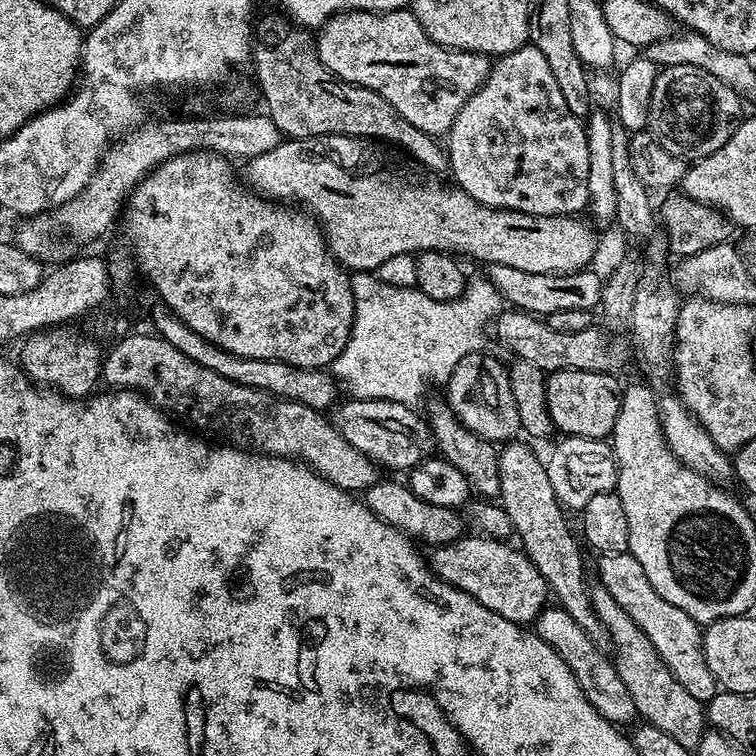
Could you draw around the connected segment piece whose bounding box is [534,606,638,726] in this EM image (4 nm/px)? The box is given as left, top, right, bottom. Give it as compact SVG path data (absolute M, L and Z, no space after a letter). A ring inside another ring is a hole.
M544 607L534 621L534 631L542 642L546 642L546 646L556 651L558 658L562 658L566 666L570 666L582 694L586 694L590 706L594 706L594 710L598 710L602 718L617 726L625 726L624 724L630 723L632 719L637 719L634 700L626 688L626 683L618 678L615 663L600 653L601 645L588 637L586 630L582 630L582 626L578 626L578 622L574 622L574 618L570 618L570 614L566 614L564 608Z

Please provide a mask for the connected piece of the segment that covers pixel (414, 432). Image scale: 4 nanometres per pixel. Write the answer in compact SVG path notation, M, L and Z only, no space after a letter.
M348 398L345 401L345 404L337 403L331 409L332 425L342 434L342 438L346 438L346 442L350 442L350 446L354 446L354 450L362 450L362 454L366 454L366 458L373 460L381 469L393 468L404 474L433 455L432 429L427 419L416 413L415 407L389 400Z

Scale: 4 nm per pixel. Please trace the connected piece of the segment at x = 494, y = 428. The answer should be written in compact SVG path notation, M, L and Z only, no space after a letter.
M481 350L466 354L450 374L446 385L446 399L449 408L474 434L483 440L508 442L512 435L520 432L518 406L514 406L514 394L510 394L510 378L505 361L495 360Z

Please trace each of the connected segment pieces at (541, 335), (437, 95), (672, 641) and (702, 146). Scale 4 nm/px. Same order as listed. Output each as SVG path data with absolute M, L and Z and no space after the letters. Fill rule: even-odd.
M504 310L496 317L494 329L496 336L509 348L517 360L534 362L545 374L558 370L590 370L591 372L615 373L615 368L624 364L624 348L620 344L611 344L608 336L599 326L593 326L577 332L559 332L543 319L531 312Z
M407 7L393 12L339 12L320 27L314 48L323 62L339 80L374 90L382 94L406 122L418 126L426 134L440 138L450 130L458 110L486 82L490 67L489 57L480 52L459 52L456 48L443 48L422 30L418 18Z
M629 551L601 555L596 564L596 572L600 575L599 587L605 588L618 604L634 620L636 625L650 638L654 650L666 662L670 674L677 679L679 685L701 702L707 702L716 695L718 685L714 674L710 674L710 666L706 666L704 657L704 637L701 625L696 623L686 610L678 610L671 602L666 602L654 586L650 586L650 578L646 578L646 570Z
M670 65L663 67L656 75L654 88L651 91L650 114L648 115L648 130L651 137L658 141L663 149L670 151L676 157L695 162L702 157L708 157L733 136L740 121L740 96L726 85L725 82L708 74L708 72L690 65Z

